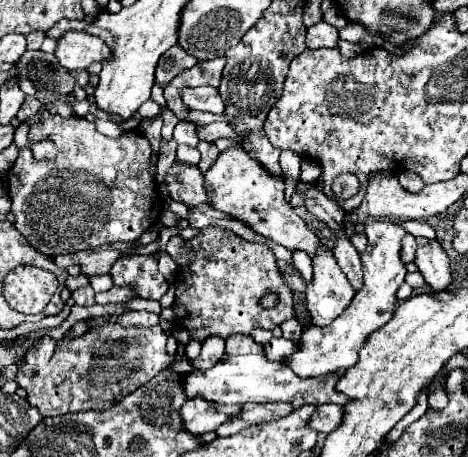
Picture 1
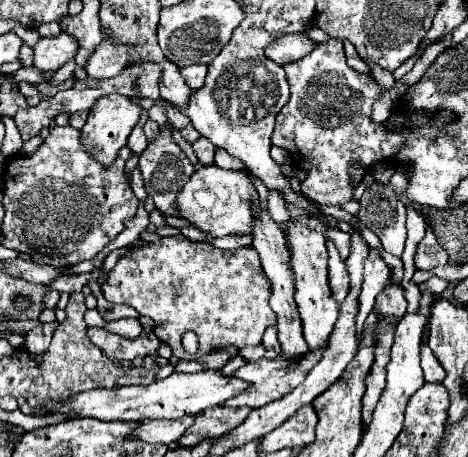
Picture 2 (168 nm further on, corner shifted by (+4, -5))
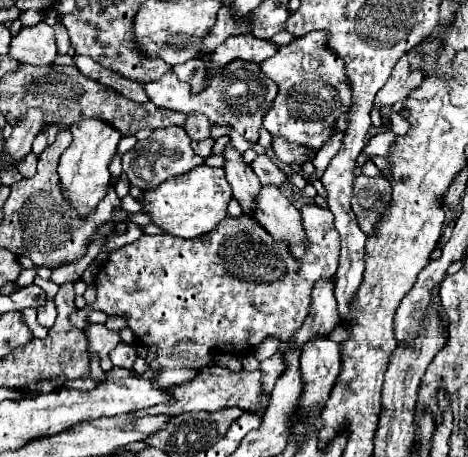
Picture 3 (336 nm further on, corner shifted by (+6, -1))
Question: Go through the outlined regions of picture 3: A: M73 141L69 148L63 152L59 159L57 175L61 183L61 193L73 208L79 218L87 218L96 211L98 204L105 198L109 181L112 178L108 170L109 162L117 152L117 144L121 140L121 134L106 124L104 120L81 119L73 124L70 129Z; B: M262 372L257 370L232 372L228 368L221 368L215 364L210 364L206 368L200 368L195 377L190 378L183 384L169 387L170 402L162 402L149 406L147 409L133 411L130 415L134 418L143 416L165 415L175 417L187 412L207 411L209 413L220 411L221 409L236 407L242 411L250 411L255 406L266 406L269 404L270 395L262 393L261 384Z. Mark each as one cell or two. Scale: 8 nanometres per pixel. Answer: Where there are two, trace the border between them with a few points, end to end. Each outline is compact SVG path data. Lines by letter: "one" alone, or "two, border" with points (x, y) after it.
A: one
B: one

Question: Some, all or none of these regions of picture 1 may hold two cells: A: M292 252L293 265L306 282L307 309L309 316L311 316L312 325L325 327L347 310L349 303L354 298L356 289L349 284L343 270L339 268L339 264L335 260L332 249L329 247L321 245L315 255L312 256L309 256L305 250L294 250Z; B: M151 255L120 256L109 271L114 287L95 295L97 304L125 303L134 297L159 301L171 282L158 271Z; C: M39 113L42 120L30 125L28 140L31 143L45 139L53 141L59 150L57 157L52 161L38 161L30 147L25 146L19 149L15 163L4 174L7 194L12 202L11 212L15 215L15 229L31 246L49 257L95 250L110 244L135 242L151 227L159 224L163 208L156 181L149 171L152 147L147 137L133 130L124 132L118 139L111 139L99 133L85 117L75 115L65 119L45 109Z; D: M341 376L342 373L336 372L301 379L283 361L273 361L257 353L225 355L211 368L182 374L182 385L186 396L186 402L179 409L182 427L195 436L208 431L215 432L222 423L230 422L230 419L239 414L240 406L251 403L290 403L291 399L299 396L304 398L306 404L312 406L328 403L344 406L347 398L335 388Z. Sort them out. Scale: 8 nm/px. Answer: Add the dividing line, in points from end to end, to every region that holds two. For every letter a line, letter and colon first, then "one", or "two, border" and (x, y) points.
A: two, border (312, 256), (311, 278), (306, 284)
B: two, border (114, 286), (128, 286), (137, 296)
C: one
D: two, border (186, 400), (199, 396), (208, 401), (239, 406)

